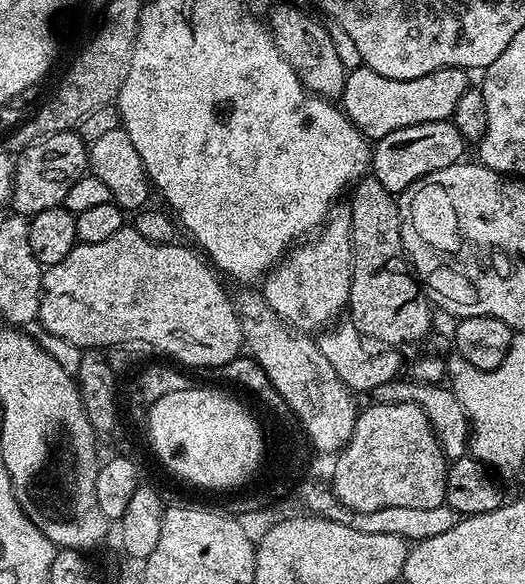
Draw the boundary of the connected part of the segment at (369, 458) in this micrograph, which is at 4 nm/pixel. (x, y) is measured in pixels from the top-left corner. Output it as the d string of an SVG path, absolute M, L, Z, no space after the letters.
M372 403L369 409L361 408L356 426L347 444L335 456L332 465L332 494L346 509L356 513L378 511L381 507L438 507L445 504L444 492L448 478L449 458L444 456L428 416L416 403Z

